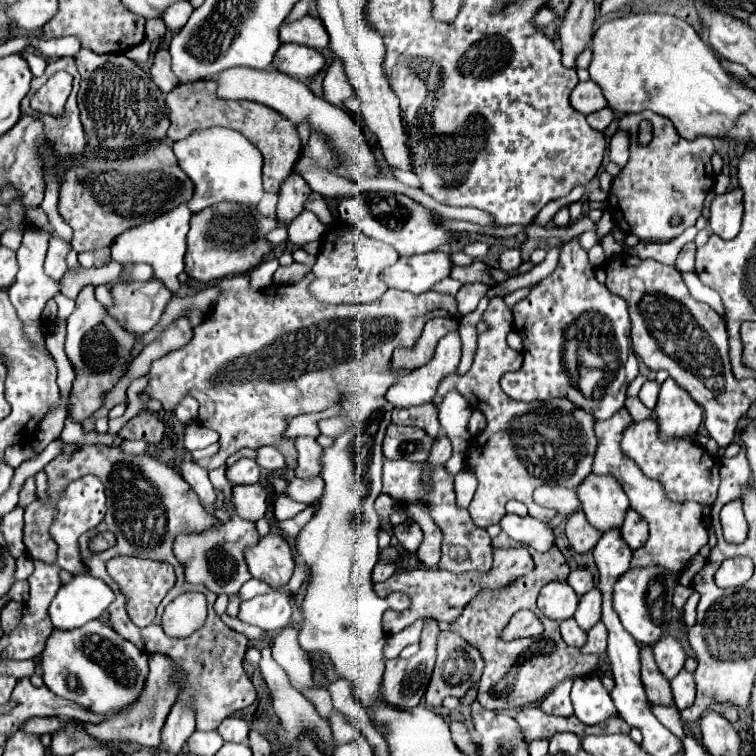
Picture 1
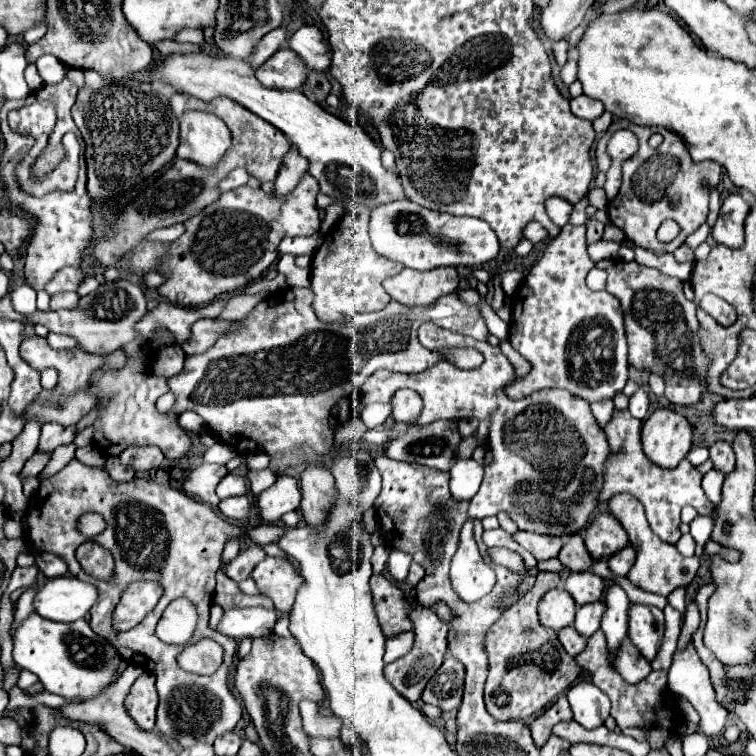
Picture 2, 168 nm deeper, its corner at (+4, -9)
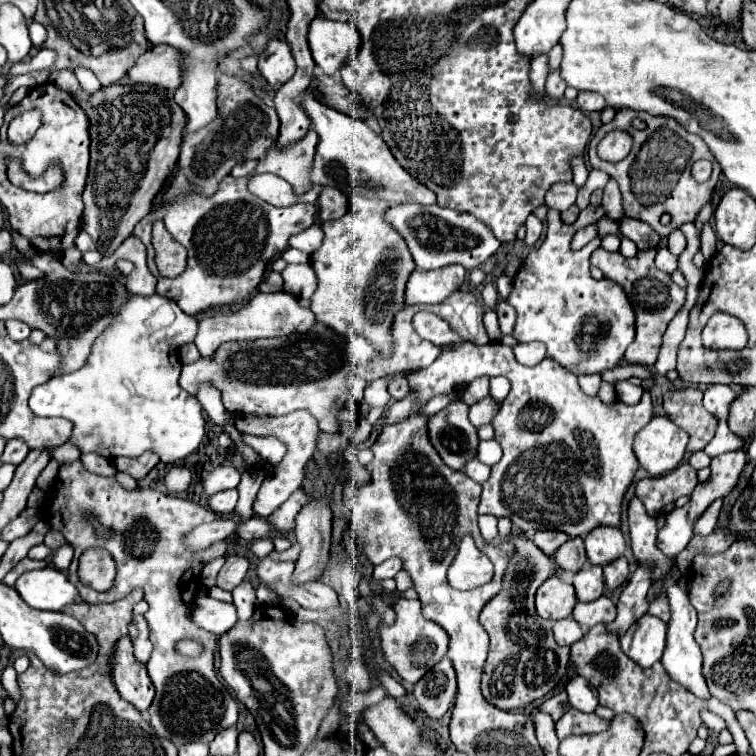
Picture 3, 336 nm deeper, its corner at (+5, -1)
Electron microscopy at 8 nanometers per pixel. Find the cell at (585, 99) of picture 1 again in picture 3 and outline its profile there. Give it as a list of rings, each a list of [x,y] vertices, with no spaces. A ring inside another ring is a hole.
[[[579,92],[577,94],[577,106],[583,110],[583,112],[587,112],[587,114],[591,114],[591,112],[601,112],[607,104],[605,104],[605,98],[603,96],[599,96],[599,94],[595,94],[595,92]]]

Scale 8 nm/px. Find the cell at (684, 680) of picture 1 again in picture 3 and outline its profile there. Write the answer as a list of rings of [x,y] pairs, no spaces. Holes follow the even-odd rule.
[[[705,710],[705,712],[701,714],[701,720],[703,720],[703,724],[705,724],[709,730],[715,730],[715,732],[721,732],[723,728],[727,728],[725,722],[723,722],[723,718],[715,716],[715,714],[709,712],[709,710]]]

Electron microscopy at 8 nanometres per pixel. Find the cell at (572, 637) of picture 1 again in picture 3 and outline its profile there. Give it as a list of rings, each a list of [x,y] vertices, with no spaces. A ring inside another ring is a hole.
[[[563,618],[563,620],[553,622],[553,634],[559,646],[571,646],[577,640],[581,640],[583,630],[579,628],[579,624],[573,618]]]

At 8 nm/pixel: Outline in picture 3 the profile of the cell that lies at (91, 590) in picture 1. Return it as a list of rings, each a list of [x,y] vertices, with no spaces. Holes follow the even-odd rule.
[[[43,568],[25,572],[17,584],[21,598],[37,610],[63,610],[67,604],[73,604],[79,596],[75,584],[57,568]]]

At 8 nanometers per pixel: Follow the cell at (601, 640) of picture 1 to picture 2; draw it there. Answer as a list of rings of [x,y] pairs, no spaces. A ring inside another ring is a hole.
[[[602,630],[592,634],[588,638],[588,646],[584,652],[576,656],[576,662],[592,674],[592,682],[610,698],[612,702],[612,718],[618,722],[620,728],[626,726],[638,726],[644,728],[648,736],[648,744],[652,750],[664,750],[666,742],[678,734],[678,726],[682,724],[682,714],[676,700],[668,695],[668,680],[664,670],[652,670],[644,680],[638,684],[624,682],[622,676],[616,676],[616,672],[610,668],[610,654],[606,646],[606,636]],[[644,718],[644,720],[642,720]]]

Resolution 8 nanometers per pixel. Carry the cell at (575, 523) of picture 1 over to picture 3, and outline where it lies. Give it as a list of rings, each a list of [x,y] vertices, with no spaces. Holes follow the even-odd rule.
[[[569,538],[557,552],[555,552],[555,564],[563,570],[579,572],[579,568],[585,566],[587,554],[583,546],[583,538]]]

